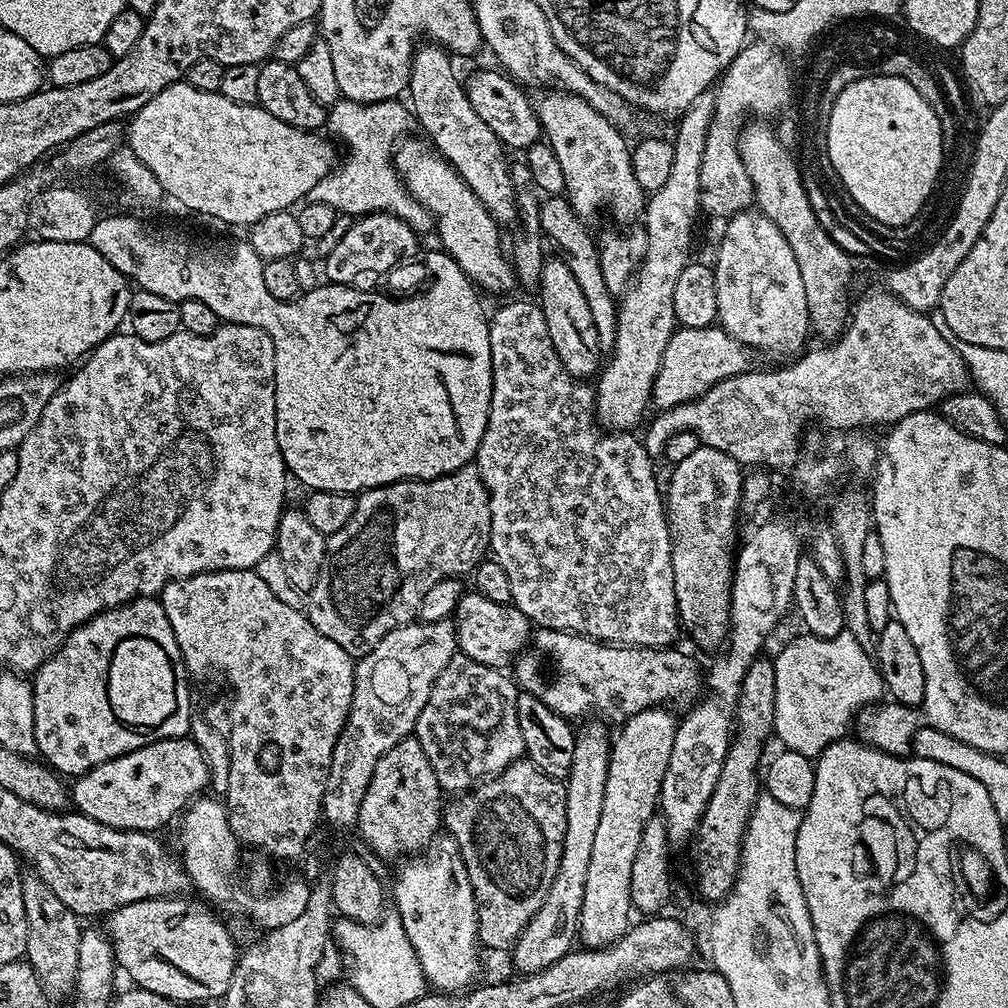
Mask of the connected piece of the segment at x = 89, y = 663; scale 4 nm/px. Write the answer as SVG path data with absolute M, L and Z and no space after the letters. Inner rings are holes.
M151 596L109 608L75 628L64 645L30 680L39 755L68 778L82 776L99 764L126 755L128 752L120 746L118 736L110 734L110 702L114 706L128 706L126 710L130 710L132 698L142 700L142 694L108 694L108 684L112 686L114 680L124 682L124 678L136 682L138 678L132 666L136 666L136 658L140 656L142 674L144 670L154 670L154 674L158 674L154 684L164 686L164 694L168 694L172 690L172 674L164 650L174 652L174 648L178 648L178 638L174 638L174 630L170 630L170 618L166 618L159 599Z

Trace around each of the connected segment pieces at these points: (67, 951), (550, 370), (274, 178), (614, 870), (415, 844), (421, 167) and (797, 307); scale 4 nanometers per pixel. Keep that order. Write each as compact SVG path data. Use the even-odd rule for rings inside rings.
M34 870L22 875L22 906L26 906L26 962L35 970L40 987L49 994L71 993L76 987L81 917L76 916L66 902L61 902L58 894L54 894Z
M512 300L509 304L504 304L496 313L491 313L488 321L488 333L490 334L490 358L492 359L492 401L490 402L490 410L488 411L488 421L486 422L486 430L482 434L482 442L478 446L474 457L476 469L480 472L482 482L488 487L488 497L490 498L490 556L491 559L498 562L498 566L502 566L502 570L506 570L506 578L510 578L510 594L512 595L512 603L515 604L518 610L522 610L522 614L526 614L526 618L531 620L533 625L540 628L549 628L550 630L558 630L559 632L575 632L578 636L588 636L592 640L599 640L605 644L615 644L617 646L627 646L629 648L670 648L677 643L676 635L682 632L682 625L679 615L676 611L676 598L673 595L674 590L674 570L672 569L672 539L668 533L668 518L666 515L666 500L662 495L662 488L656 485L656 472L652 469L654 464L653 457L648 455L646 448L639 439L637 441L635 435L629 434L624 430L616 430L611 434L605 434L602 431L601 425L596 419L596 394L591 383L585 382L583 379L572 376L563 366L558 358L558 354L554 350L554 342L550 342L550 330L546 330L546 318L542 314L539 303L528 300ZM508 428L520 428L520 432L516 432L512 436L512 440L520 448L528 448L528 488L520 488L516 492L516 497L511 500L508 497ZM513 504L516 507L516 517L512 520L512 528L520 535L520 548L508 548L508 507Z
M181 82L166 86L166 90L162 90L162 94L154 94L154 98L150 98L150 102L146 102L146 106L142 106L135 112L126 128L126 144L127 147L131 148L133 154L152 171L154 178L158 178L158 182L164 187L165 193L169 197L172 195L182 207L189 208L192 212L201 212L204 216L213 216L214 219L221 220L224 224L251 226L257 224L262 218L266 218L266 214L282 212L299 205L308 197L310 190L314 190L314 186L318 186L318 182L322 182L322 178L326 178L332 169L337 167L338 156L336 160L335 146L326 137L320 135L324 134L316 130L305 130L290 126L286 122L282 122L282 118L274 118L274 114L270 114L265 108L256 104L230 102L230 98L226 98L219 91L194 90L194 86Z
M667 707L647 708L642 714L634 714L619 725L620 733L612 740L612 753L606 770L606 798L602 801L602 815L594 834L594 846L590 853L590 871L586 873L586 898L582 898L582 914L578 940L585 949L608 948L623 938L634 920L630 880L635 855L647 823L658 812L662 778L666 778L666 766L670 763L670 750L674 750L674 734L677 717L672 717Z
M414 738L398 742L398 746L394 746L394 750L386 750L378 766L374 766L374 778L370 778L370 786L366 786L366 798L362 798L362 810L356 819L358 833L368 843L369 850L384 860L399 861L423 853L437 839L442 828L440 796L442 789L430 766L430 758L426 758L426 750L422 750Z
M404 138L399 141L398 147L394 152L394 163L400 178L404 182L408 193L415 198L419 204L426 206L426 210L432 213L436 218L436 232L440 236L439 247L452 257L454 262L458 262L458 266L473 281L477 289L485 288L488 292L508 292L513 287L517 287L515 267L506 255L506 248L500 245L501 225L496 223L495 218L488 213L486 206L482 206L482 202L474 194L474 190L470 190L470 186L466 186L466 182L458 173L453 170L451 164L440 155L439 152L433 150L423 139L408 140Z
M759 210L738 212L725 224L728 225L714 263L719 327L749 350L757 348L772 356L795 357L810 337L810 321L806 289L802 287L802 274L798 262L794 262L790 242Z

